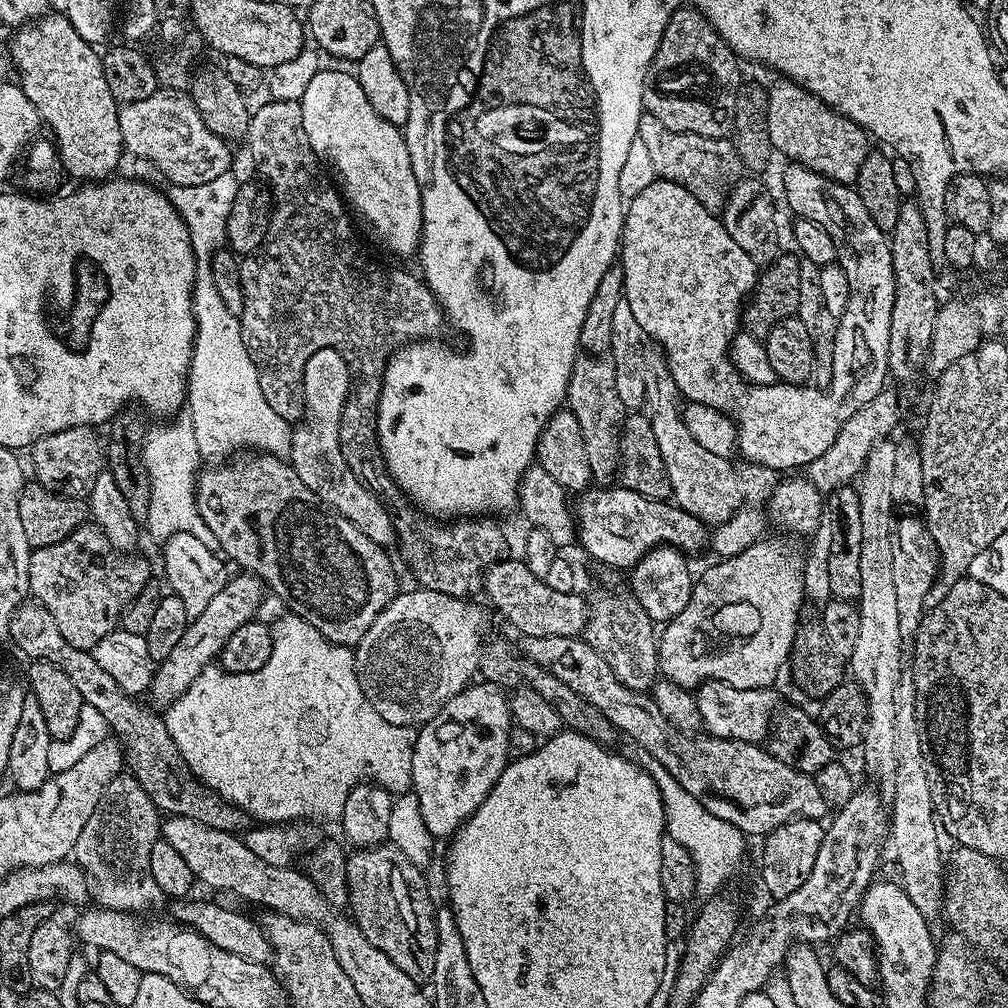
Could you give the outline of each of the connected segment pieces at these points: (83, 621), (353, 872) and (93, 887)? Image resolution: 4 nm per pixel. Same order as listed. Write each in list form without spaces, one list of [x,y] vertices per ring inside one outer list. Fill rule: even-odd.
[[[85,522],[62,542],[32,549],[28,591],[35,603],[50,610],[62,638],[70,646],[90,650],[106,634],[117,631],[125,608],[153,579],[147,558],[136,555],[115,549],[96,523]]]
[[[377,846],[375,848],[361,848],[353,851],[347,857],[348,865],[346,866],[346,878],[348,879],[348,899],[347,907],[352,907],[350,911],[351,919],[356,921],[358,930],[362,930],[362,934],[366,934],[366,938],[375,948],[382,950],[382,954],[386,954],[386,958],[390,958],[390,962],[394,962],[394,966],[398,966],[398,970],[402,970],[408,976],[417,982],[431,981],[432,971],[434,970],[434,958],[436,957],[436,947],[438,946],[438,938],[436,937],[436,917],[434,915],[434,903],[432,904],[432,896],[428,893],[428,884],[424,881],[425,873],[418,869],[393,846]]]
[[[131,774],[116,776],[110,786],[106,786],[98,798],[98,806],[94,806],[94,814],[86,818],[86,826],[82,826],[82,834],[78,834],[74,860],[87,876],[91,899],[99,907],[144,914],[147,908],[162,900],[158,882],[154,882],[154,874],[150,874],[150,850],[162,836],[162,813],[150,794],[139,790],[131,792],[131,788],[136,787]]]

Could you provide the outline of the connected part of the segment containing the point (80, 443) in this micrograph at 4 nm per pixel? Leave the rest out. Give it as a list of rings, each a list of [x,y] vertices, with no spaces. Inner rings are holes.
[[[74,426],[70,430],[58,430],[58,434],[50,434],[32,445],[32,472],[35,483],[46,486],[46,490],[57,492],[59,496],[87,497],[94,486],[94,480],[102,469],[102,440],[96,437],[97,429],[92,426]]]

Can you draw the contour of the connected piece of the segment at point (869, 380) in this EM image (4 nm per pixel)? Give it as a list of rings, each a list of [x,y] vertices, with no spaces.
[[[789,163],[786,167],[788,168],[782,176],[782,186],[787,204],[799,219],[813,221],[816,225],[822,226],[826,234],[830,235],[836,250],[835,261],[844,269],[849,283],[850,297],[847,299],[846,310],[837,319],[831,381],[826,385],[826,392],[829,396],[836,396],[836,384],[844,388],[844,396],[836,396],[836,412],[840,412],[840,421],[844,424],[864,405],[872,402],[872,399],[887,387],[886,380],[890,378],[888,370],[890,319],[896,293],[891,243],[887,233],[884,233],[870,216],[869,210],[863,205],[862,198],[859,198],[855,187],[828,179],[801,164]]]

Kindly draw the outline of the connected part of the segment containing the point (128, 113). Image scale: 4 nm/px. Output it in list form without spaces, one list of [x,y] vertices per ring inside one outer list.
[[[157,90],[150,98],[142,98],[142,102],[123,105],[120,129],[125,149],[144,160],[153,160],[172,179],[173,185],[198,186],[232,168],[229,141],[211,132],[206,122],[202,122],[202,114],[198,114],[187,91]]]

